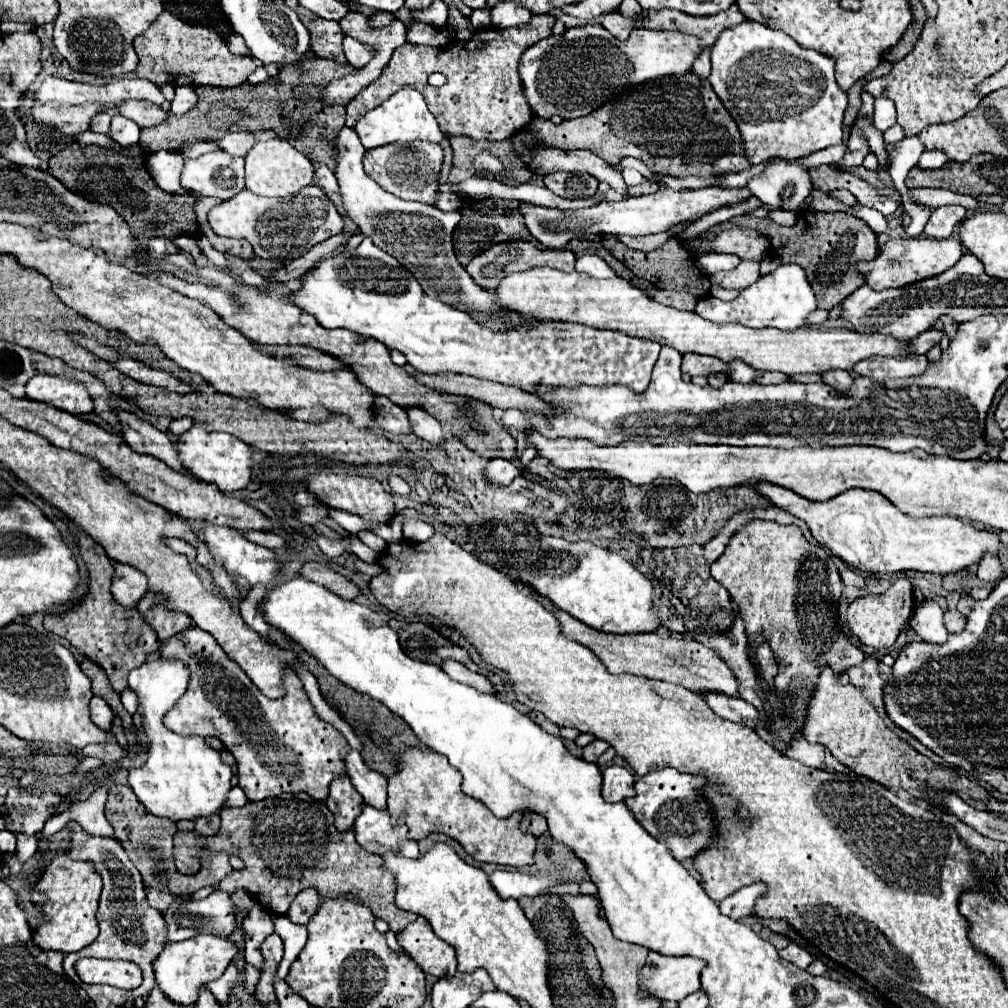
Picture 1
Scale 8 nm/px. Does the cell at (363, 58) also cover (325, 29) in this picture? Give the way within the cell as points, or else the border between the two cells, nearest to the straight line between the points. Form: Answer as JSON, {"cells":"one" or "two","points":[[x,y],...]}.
{"cells":"two","points":[[344,35],[342,47],[348,63]]}

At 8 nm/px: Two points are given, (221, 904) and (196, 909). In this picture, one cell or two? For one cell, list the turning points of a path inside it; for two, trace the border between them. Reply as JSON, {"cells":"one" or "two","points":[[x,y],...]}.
{"cells":"one","points":[[208,911]]}

